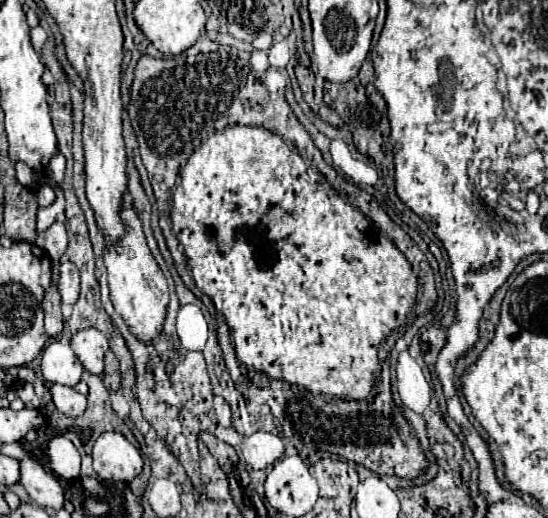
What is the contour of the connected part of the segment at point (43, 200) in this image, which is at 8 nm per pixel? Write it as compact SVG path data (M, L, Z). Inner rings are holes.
M42 186L38 190L38 204L40 204L40 208L46 208L46 206L54 204L54 200L56 200L56 194L54 194L52 186Z

